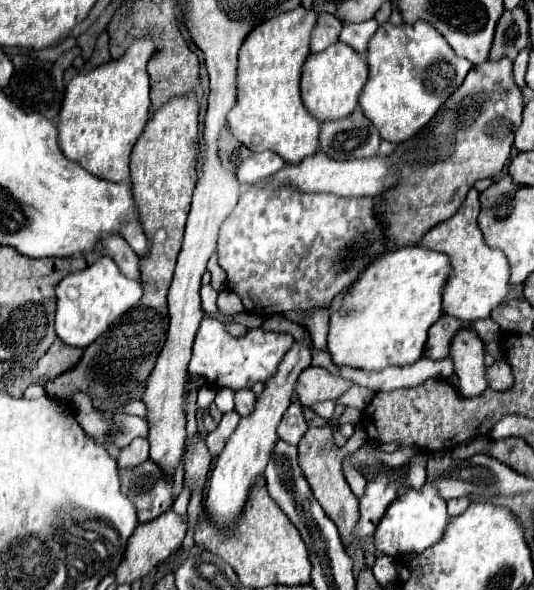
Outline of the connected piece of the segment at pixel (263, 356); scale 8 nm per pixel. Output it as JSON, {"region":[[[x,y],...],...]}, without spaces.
{"region":[[[204,317],[200,323],[200,329],[196,333],[194,349],[192,349],[192,359],[188,365],[190,375],[198,373],[202,375],[210,387],[220,389],[220,387],[230,387],[234,391],[242,387],[252,387],[254,383],[270,379],[286,355],[286,351],[292,347],[292,335],[286,333],[274,333],[274,331],[264,331],[262,327],[258,329],[248,329],[246,335],[242,337],[232,337],[226,327],[222,325],[220,319],[216,317]]]}

